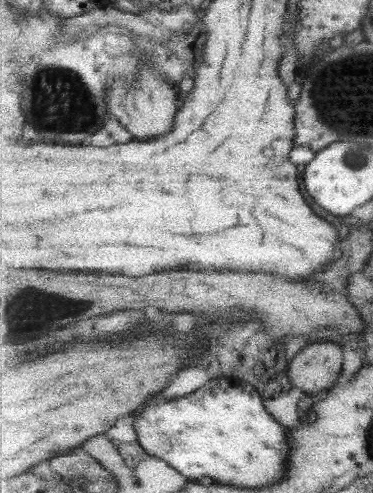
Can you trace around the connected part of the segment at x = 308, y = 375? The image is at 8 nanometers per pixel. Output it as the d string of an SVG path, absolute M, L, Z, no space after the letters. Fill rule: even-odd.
M315 343L300 350L291 365L291 381L306 394L324 395L345 371L344 350L336 343Z

